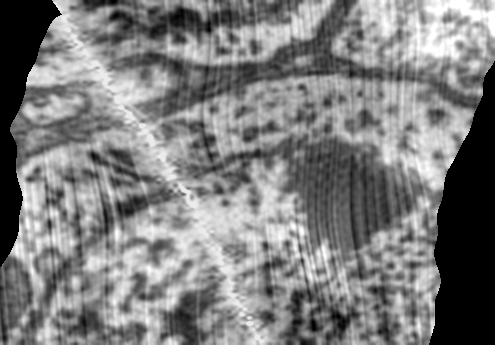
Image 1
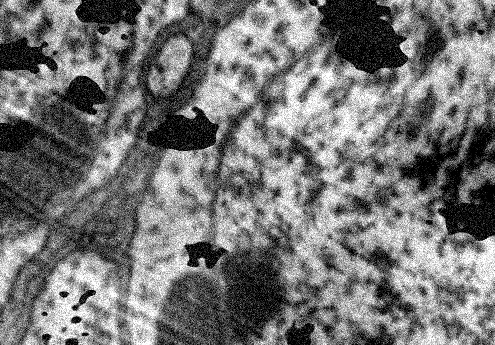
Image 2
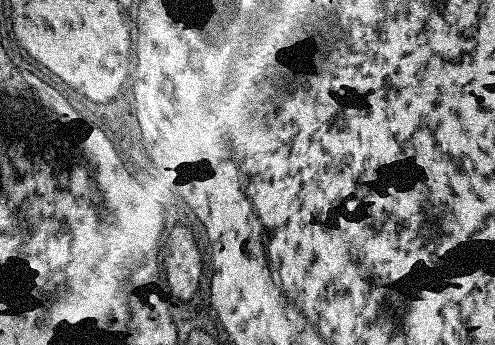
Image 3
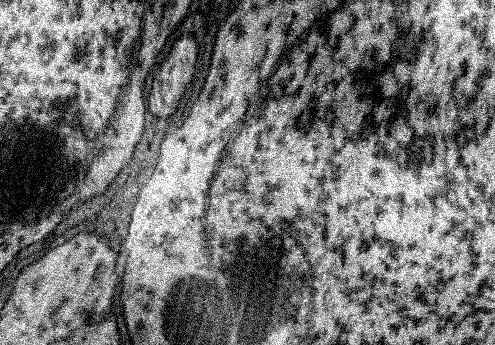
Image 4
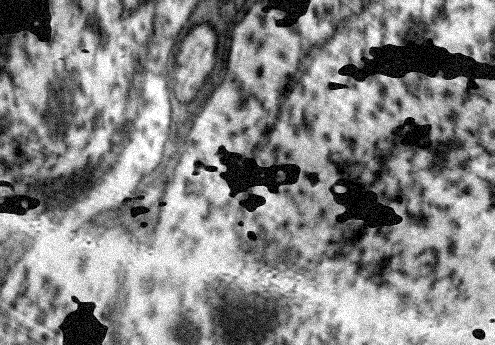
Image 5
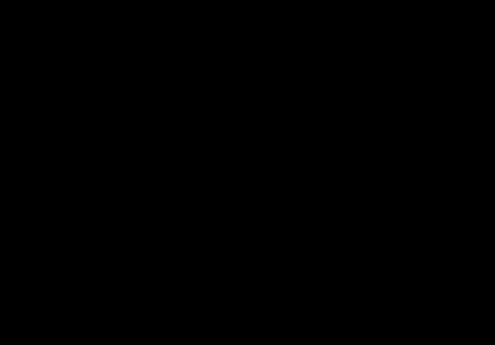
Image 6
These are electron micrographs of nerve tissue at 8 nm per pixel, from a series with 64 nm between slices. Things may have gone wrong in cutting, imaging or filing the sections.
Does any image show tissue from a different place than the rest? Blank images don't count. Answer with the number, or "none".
none

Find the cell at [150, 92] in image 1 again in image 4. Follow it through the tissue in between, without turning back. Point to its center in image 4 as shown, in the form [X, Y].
[175, 74]

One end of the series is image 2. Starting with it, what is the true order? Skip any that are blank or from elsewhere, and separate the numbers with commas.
2, 4, 3, 5, 1

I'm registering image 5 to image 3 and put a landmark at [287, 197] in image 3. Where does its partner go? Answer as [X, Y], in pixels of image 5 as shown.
[307, 145]

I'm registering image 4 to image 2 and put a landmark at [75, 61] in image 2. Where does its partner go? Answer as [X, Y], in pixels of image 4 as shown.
[79, 71]

